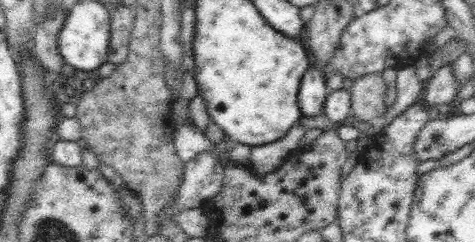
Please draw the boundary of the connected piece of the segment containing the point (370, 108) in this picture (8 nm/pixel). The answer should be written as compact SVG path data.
M368 73L354 80L350 89L352 115L362 122L376 122L386 111L387 86L380 73Z

